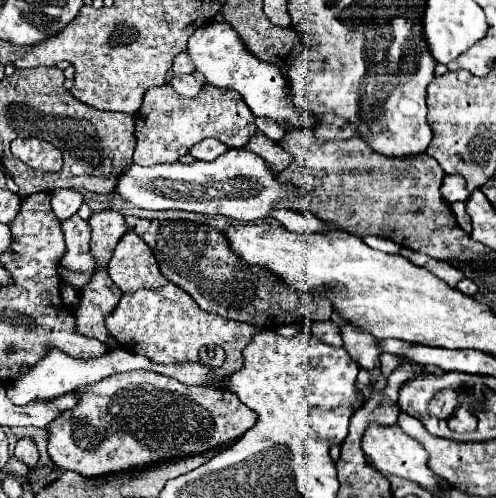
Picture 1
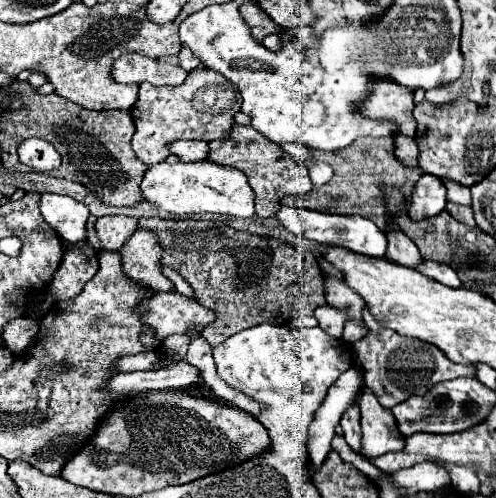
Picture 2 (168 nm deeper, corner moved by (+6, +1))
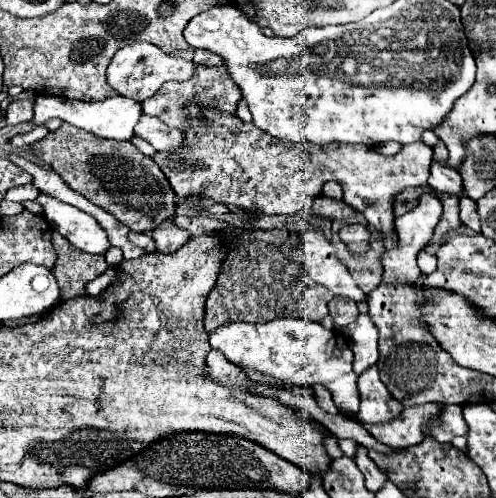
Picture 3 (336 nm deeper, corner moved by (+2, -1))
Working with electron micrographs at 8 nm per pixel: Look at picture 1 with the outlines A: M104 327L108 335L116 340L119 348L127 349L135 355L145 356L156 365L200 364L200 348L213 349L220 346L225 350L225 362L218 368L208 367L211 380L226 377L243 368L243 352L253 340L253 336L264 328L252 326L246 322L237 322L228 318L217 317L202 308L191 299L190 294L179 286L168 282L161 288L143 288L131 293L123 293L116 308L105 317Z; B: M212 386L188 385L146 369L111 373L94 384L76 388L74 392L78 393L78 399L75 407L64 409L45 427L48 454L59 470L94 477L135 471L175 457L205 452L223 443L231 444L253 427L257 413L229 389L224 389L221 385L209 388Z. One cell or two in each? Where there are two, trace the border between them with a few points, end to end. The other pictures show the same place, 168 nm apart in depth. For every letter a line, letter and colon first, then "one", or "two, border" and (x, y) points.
A: one
B: one

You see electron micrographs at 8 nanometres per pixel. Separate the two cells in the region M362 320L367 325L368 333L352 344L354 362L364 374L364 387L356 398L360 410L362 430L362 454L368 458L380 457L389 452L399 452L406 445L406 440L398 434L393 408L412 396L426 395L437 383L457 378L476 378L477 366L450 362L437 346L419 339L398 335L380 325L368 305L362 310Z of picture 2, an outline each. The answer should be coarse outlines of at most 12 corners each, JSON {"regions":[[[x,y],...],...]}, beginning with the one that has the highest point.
{"regions":[[[380,325],[352,344],[364,386],[393,410],[437,383],[476,378],[437,346]],[[364,386],[360,410],[362,454],[399,452],[393,410]]]}

